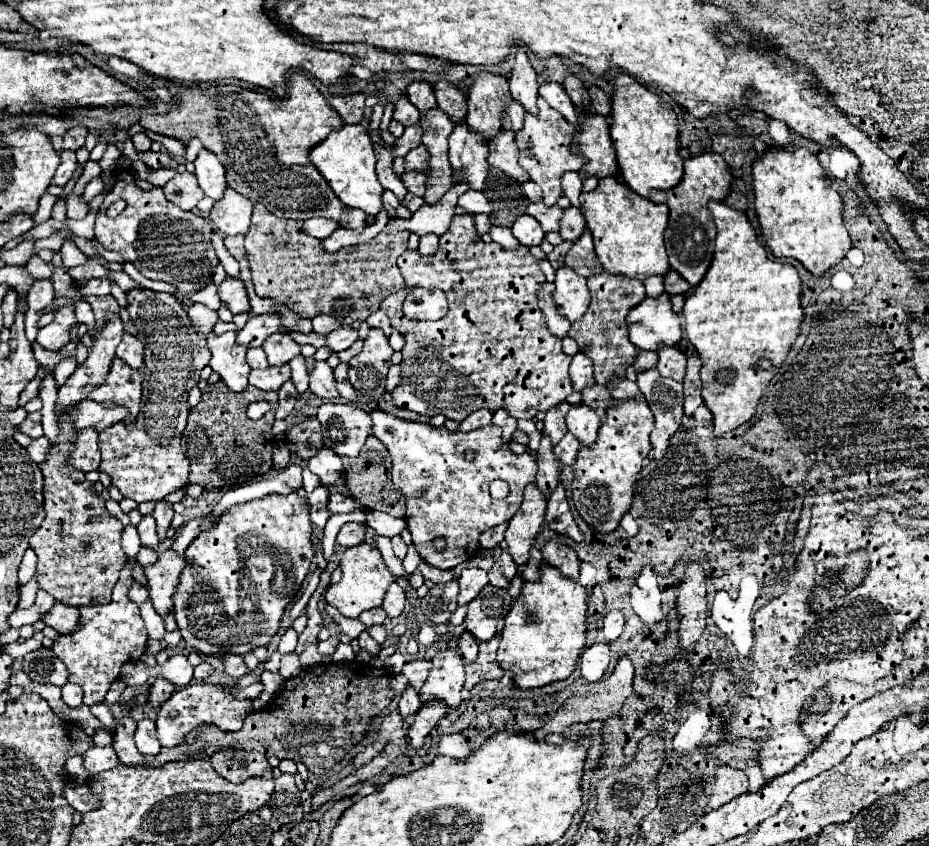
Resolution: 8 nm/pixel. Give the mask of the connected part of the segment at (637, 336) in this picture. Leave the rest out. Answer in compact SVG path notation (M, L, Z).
M670 294L646 298L628 314L630 340L642 350L660 350L662 346L680 346L682 326L672 312Z

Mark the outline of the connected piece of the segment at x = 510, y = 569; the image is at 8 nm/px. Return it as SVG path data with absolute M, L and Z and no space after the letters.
M502 552L502 556L494 562L494 566L488 570L488 576L490 576L490 584L492 586L498 586L498 588L508 588L512 578L518 574L518 568L516 568L516 562L512 560L512 556L508 556L506 552Z

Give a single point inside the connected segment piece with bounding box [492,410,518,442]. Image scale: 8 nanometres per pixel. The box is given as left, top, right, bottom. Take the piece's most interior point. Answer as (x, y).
(508, 424)

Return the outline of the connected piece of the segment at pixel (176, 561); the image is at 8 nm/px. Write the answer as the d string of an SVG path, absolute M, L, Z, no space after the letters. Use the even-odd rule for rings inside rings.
M166 550L166 552L162 552L156 564L152 564L152 566L144 566L144 572L146 572L146 578L148 578L150 600L152 600L156 612L158 612L160 616L166 616L166 614L172 614L172 612L174 612L174 600L172 600L172 596L176 594L178 576L180 576L180 572L184 570L184 566L186 566L186 558L184 558L184 556L178 556L174 550Z

